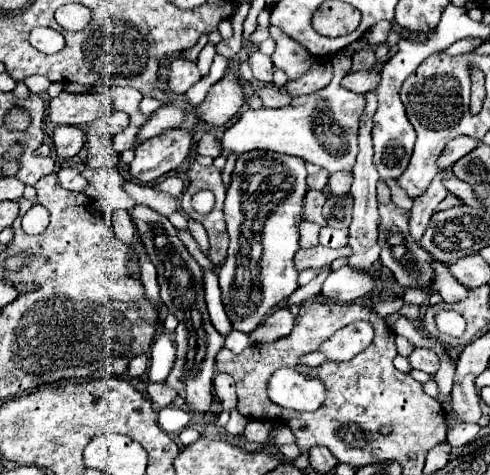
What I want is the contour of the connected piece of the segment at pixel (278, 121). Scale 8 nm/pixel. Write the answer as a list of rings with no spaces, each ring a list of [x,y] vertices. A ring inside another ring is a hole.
[[[332,81],[328,87],[312,95],[294,97],[288,107],[258,111],[248,109],[230,129],[226,129],[222,137],[222,149],[232,153],[266,149],[322,165],[330,173],[350,171],[358,155],[358,121],[364,105],[364,95],[342,89],[340,83]]]

